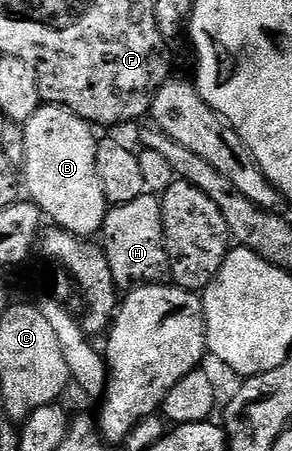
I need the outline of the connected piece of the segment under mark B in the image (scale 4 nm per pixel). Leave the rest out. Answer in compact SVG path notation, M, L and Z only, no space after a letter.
M41 104L35 113L24 122L24 163L20 168L26 176L26 189L29 200L42 211L43 218L50 217L57 228L68 231L77 237L87 239L101 234L102 224L106 218L108 202L104 187L100 187L100 175L96 175L96 147L99 138L94 137L95 130L90 122L77 117L62 105Z

